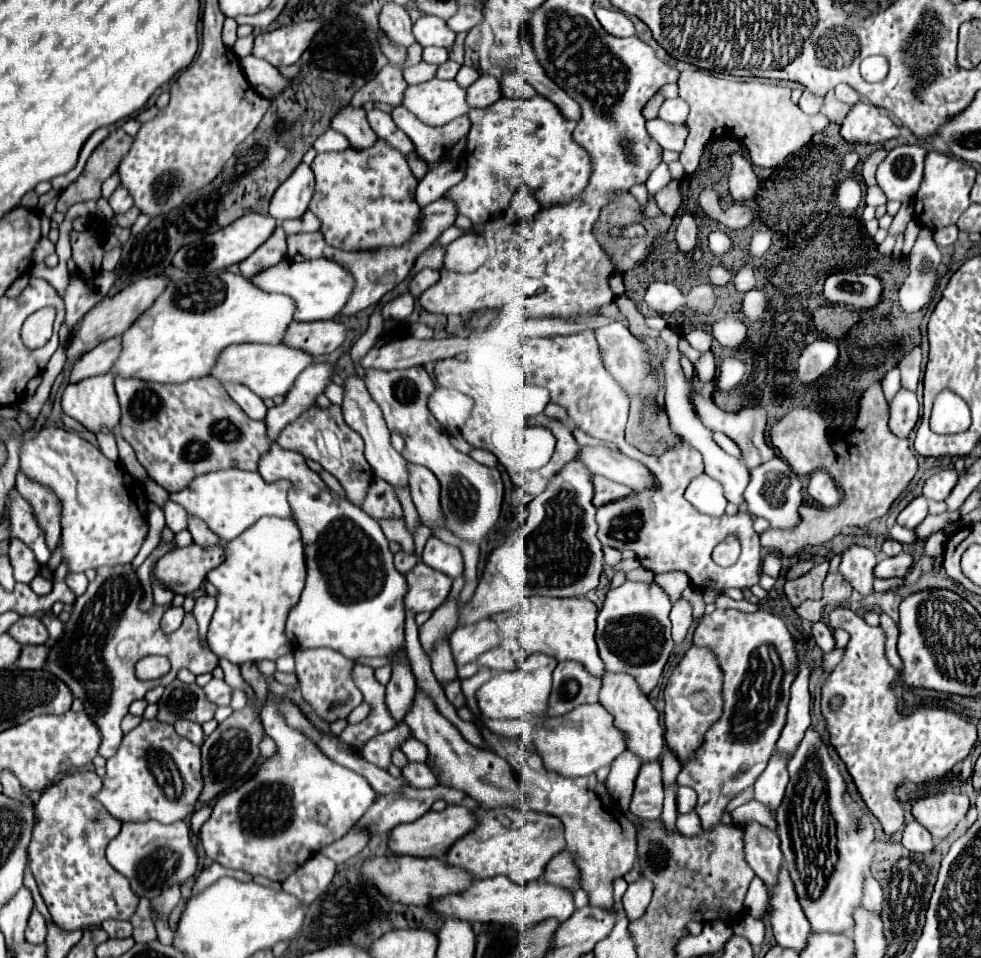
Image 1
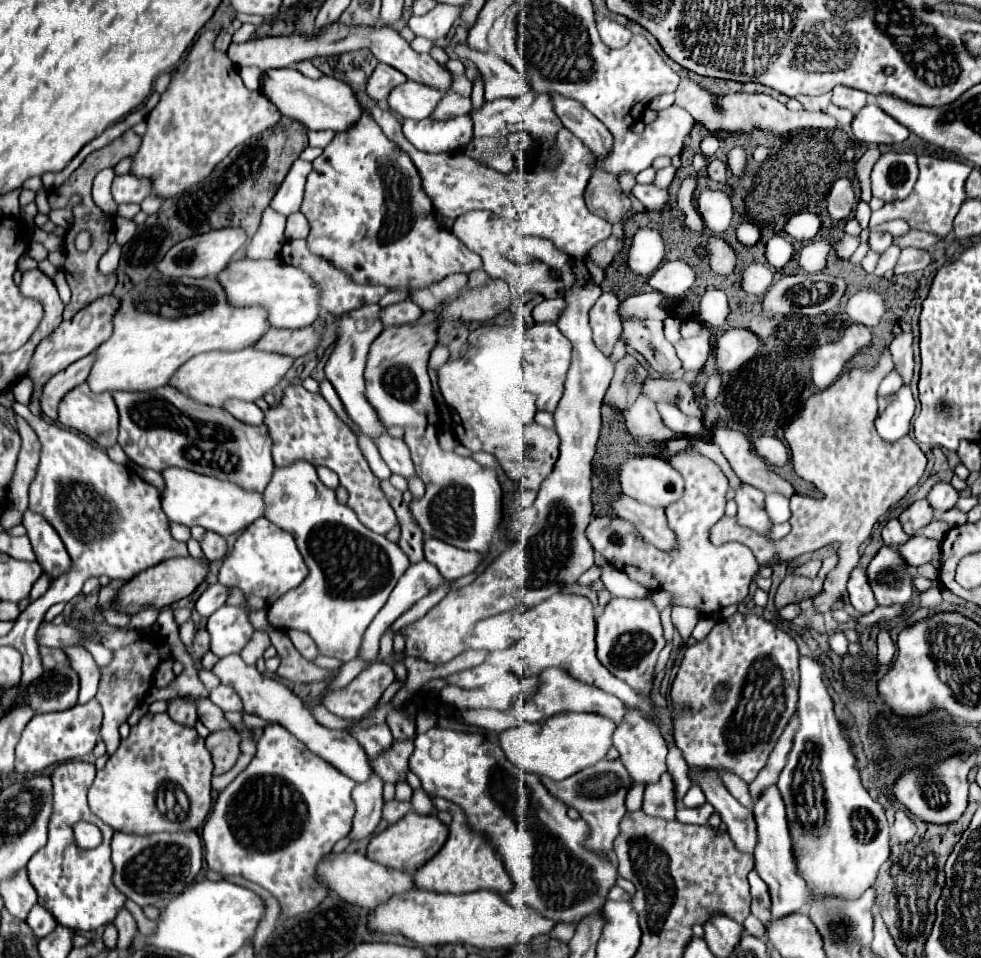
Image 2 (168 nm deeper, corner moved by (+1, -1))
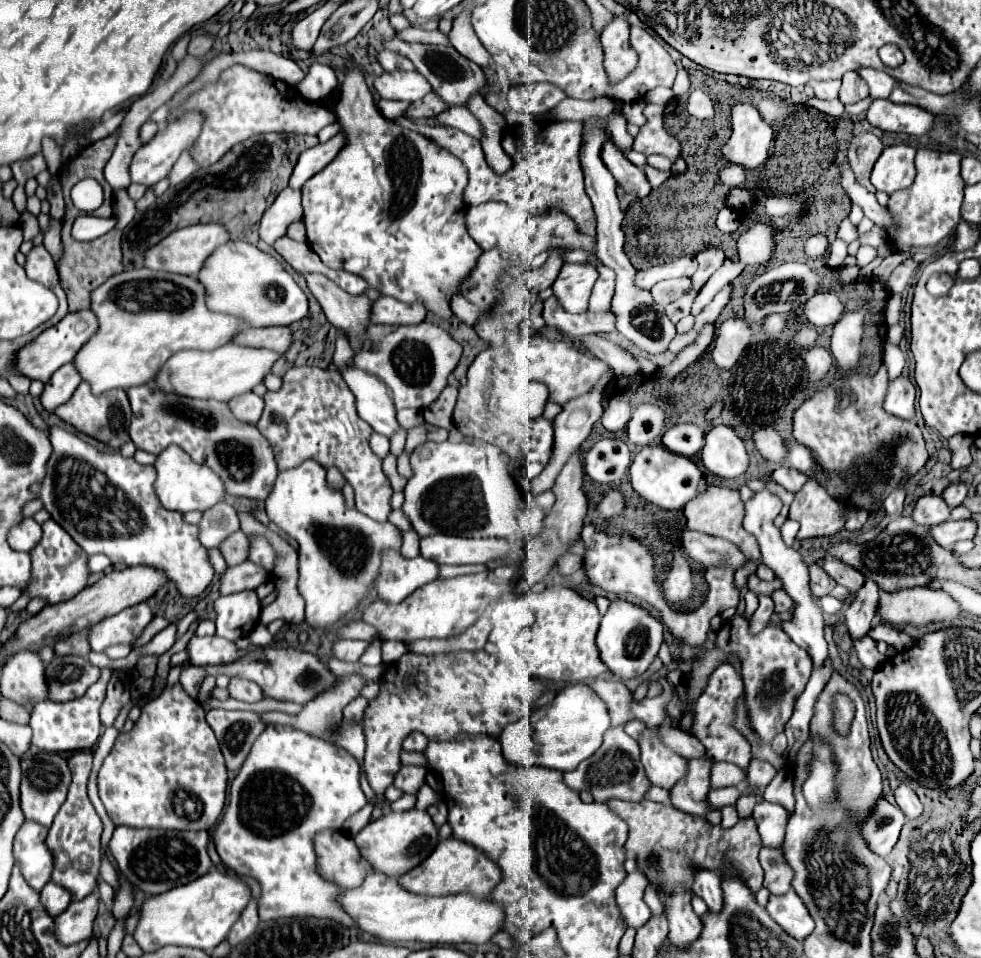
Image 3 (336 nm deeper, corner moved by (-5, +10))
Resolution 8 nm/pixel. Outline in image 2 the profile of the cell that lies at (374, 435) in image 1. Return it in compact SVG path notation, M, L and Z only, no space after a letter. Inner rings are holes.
M366 305L366 307L338 315L334 321L334 333L336 333L334 351L326 363L326 379L332 381L334 389L338 391L338 395L340 395L348 415L354 419L354 423L372 439L382 435L382 431L386 431L382 427L382 423L378 421L378 417L374 415L372 405L364 397L364 367L366 367L368 349L370 349L374 337L378 337L384 329L384 325L378 319L378 313L380 313L378 305Z

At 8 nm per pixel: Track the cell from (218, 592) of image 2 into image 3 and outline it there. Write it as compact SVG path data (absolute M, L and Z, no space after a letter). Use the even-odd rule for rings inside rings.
M242 562L238 566L232 566L226 570L226 574L220 576L220 594L234 594L234 592L242 592L242 590L256 590L260 584L264 584L268 580L268 574L252 564L252 562Z

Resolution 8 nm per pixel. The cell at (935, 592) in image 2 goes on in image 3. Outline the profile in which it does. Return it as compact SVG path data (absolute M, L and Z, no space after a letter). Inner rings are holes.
M916 586L894 594L880 592L880 612L882 618L894 626L924 626L928 622L944 622L958 616L960 606L946 592Z

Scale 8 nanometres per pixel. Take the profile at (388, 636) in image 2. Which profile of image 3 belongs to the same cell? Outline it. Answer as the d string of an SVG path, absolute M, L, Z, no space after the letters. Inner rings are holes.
M386 552L382 558L380 580L374 584L380 598L388 604L402 602L416 588L438 576L438 564L422 556L406 560L402 554Z

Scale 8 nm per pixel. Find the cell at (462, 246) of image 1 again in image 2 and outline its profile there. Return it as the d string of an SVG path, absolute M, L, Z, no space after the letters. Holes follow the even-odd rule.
M362 107L360 119L358 119L350 129L346 129L346 131L342 131L342 133L336 133L334 139L324 147L324 153L322 153L318 159L314 159L312 165L314 165L314 169L312 169L312 173L308 175L306 193L304 193L304 201L302 201L302 207L300 207L300 213L302 213L302 215L308 219L308 223L310 223L310 235L308 235L308 239L306 239L308 249L310 249L314 255L318 255L318 257L330 261L336 269L340 269L340 271L344 271L346 275L350 275L350 279L352 279L354 283L384 285L384 287L388 287L390 291L410 291L410 293L412 293L414 289L430 287L432 283L442 281L442 277L448 277L448 275L452 275L452 273L466 273L466 271L474 271L474 269L480 269L480 267L482 267L480 255L476 255L474 251L470 251L456 235L452 235L452 231L448 231L448 229L444 229L444 227L440 227L440 225L436 223L434 205L430 203L430 197L422 191L422 181L420 181L418 169L414 167L414 163L412 163L412 159L408 157L408 153L404 153L402 149L398 149L398 147L382 133L382 129L380 129L380 127L374 123L374 119L370 117L370 111L368 111L368 109Z

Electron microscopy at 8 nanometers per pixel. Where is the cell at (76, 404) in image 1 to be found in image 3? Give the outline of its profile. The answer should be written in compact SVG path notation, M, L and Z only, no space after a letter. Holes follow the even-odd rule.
M82 382L76 392L72 394L72 398L68 402L64 402L62 406L58 406L54 410L54 414L58 418L62 418L64 422L76 426L80 432L112 446L112 448L120 448L122 444L126 444L130 440L128 436L128 426L130 426L130 418L132 418L132 412L130 412L130 404L128 404L128 396L124 390L108 390L100 396L92 394L88 382Z

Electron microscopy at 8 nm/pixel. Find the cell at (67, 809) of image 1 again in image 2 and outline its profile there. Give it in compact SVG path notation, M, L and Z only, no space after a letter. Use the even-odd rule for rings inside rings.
M66 761L54 769L54 813L48 823L48 843L28 861L28 875L38 893L38 903L44 905L60 925L76 931L94 931L100 925L110 923L126 901L126 897L112 883L110 839L114 831L92 815L86 801L94 775L96 767L84 761ZM78 821L94 823L102 831L102 843L98 847L82 849L76 845L74 825Z

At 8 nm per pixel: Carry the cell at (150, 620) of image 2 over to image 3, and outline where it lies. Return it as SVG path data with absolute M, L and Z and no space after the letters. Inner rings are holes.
M146 602L132 606L128 610L122 610L120 614L108 616L102 622L88 626L88 642L94 652L102 652L112 644L132 644L132 640L142 634L152 618L152 608Z

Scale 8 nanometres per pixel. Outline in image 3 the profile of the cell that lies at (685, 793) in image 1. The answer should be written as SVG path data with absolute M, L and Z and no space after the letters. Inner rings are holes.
M720 762L720 764L712 764L710 770L710 786L712 788L722 788L722 786L738 786L746 780L746 774L742 774L740 768Z

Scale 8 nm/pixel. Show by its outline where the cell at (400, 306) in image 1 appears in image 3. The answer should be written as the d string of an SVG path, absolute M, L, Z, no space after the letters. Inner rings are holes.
M380 296L372 306L374 324L420 324L428 310L422 304L406 304L392 296Z

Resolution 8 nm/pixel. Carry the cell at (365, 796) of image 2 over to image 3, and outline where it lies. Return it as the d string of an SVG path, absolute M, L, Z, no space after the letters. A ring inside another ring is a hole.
M484 650L436 656L404 654L382 674L380 696L364 712L364 772L370 788L376 794L384 794L384 790L392 786L400 768L398 756L402 740L410 732L418 730L430 740L452 740L458 732L498 738L506 724L530 712L530 702L536 700L542 690L544 682L534 680L526 670L522 676L510 672L504 662Z

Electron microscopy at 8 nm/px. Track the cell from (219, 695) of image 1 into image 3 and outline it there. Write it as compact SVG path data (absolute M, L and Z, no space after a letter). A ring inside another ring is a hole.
M232 678L228 684L228 692L232 698L242 700L242 702L260 702L264 698L260 686L252 680L244 680L244 678Z

